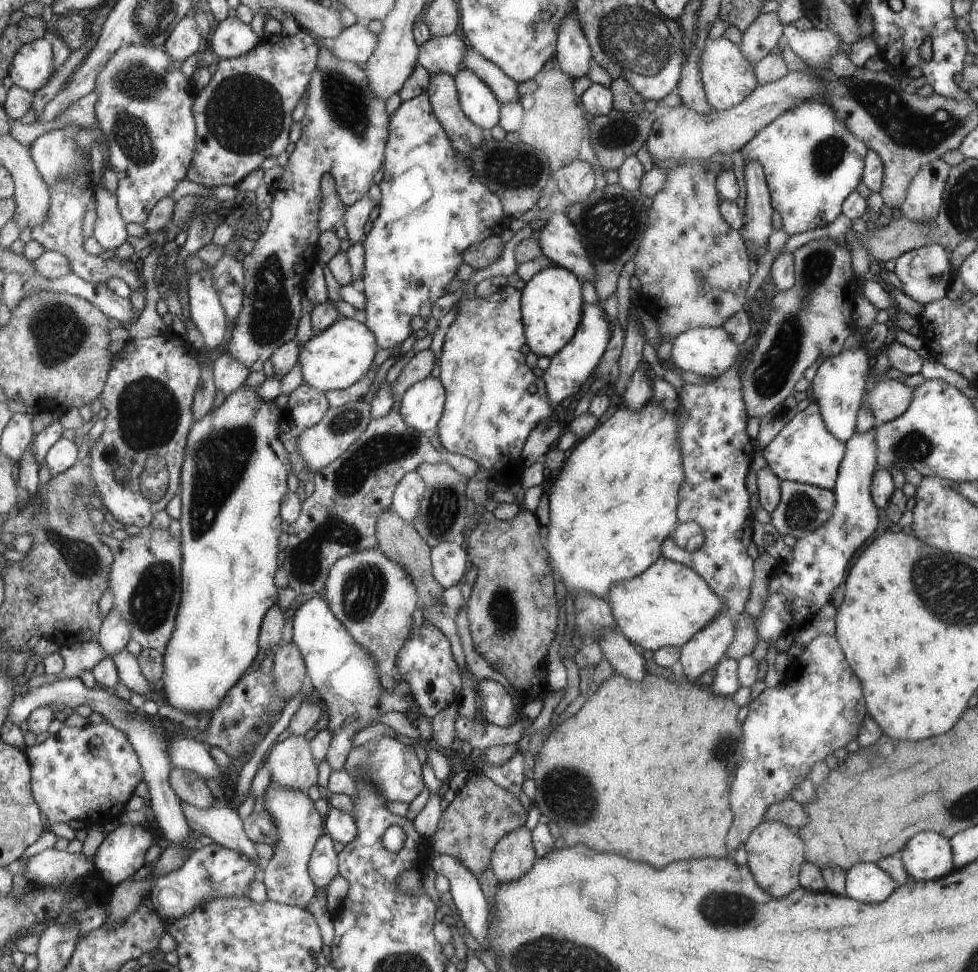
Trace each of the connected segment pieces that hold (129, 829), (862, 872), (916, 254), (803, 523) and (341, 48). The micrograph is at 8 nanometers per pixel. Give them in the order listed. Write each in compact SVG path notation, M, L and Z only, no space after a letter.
M120 824L108 833L96 854L96 875L114 888L143 866L143 852L153 836L137 826Z
M856 863L845 871L845 896L862 903L883 902L899 883L876 863Z
M931 243L900 254L895 259L894 273L901 282L901 292L923 306L945 296L953 279L949 267L950 260L946 250L937 243Z
M780 481L780 497L775 510L770 512L770 523L783 537L785 534L798 539L807 533L812 533L829 520L836 505L836 496L832 490L811 486L800 482Z
M356 22L339 32L339 36L328 41L328 46L335 58L351 62L366 62L375 50L377 35L366 27L365 23Z

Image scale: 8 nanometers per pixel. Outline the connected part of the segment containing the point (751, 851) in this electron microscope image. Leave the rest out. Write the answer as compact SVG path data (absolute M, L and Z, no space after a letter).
M762 820L745 841L746 865L761 890L767 892L771 898L783 898L791 890L797 889L797 872L803 862L803 848L804 841L795 830L781 822Z

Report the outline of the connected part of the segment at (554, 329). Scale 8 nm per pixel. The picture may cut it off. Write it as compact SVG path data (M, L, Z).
M550 265L532 275L521 289L521 318L524 321L525 340L529 350L538 357L551 358L563 349L580 324L581 288L577 275L565 267Z

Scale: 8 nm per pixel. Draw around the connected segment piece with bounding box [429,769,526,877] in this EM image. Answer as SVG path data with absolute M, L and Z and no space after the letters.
M473 769L445 810L441 811L434 834L429 836L429 846L439 854L453 856L473 876L479 877L490 867L496 842L511 830L524 826L525 819L526 810L517 797L497 786L480 770Z

